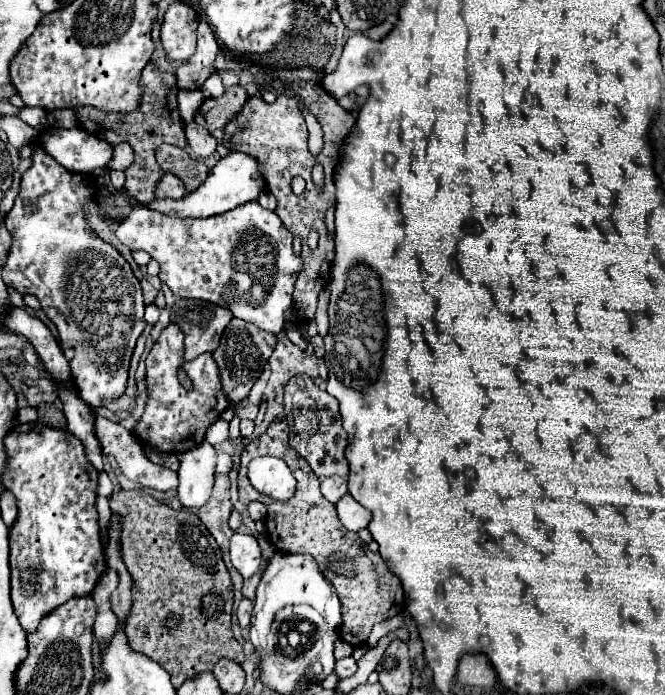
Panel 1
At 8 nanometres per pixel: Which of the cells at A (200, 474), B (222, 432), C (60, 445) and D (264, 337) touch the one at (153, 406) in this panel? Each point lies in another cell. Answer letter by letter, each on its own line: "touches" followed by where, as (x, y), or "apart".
A: touches (191, 449)
B: touches (209, 427)
C: apart
D: touches (220, 378)

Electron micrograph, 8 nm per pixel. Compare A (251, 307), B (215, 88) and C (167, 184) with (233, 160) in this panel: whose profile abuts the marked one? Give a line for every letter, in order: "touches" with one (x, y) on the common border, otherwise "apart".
A: touches (198, 218)
B: apart
C: touches (173, 198)

